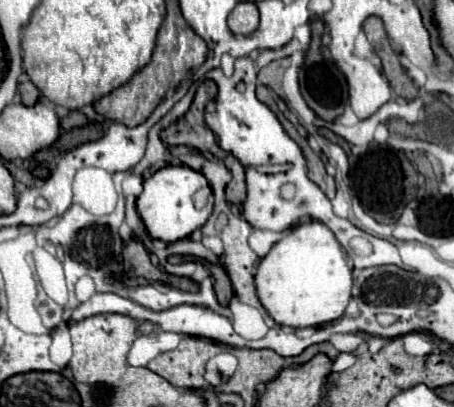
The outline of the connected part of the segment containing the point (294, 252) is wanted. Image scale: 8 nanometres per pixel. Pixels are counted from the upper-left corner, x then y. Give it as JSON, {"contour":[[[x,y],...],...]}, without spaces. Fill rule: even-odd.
{"contour":[[[303,222],[295,226],[283,240],[279,240],[269,254],[259,262],[255,272],[255,288],[261,304],[269,312],[269,316],[281,324],[291,328],[309,328],[309,326],[323,326],[333,320],[339,320],[351,300],[351,268],[347,266],[347,254],[337,242],[335,234],[323,222]]]}

